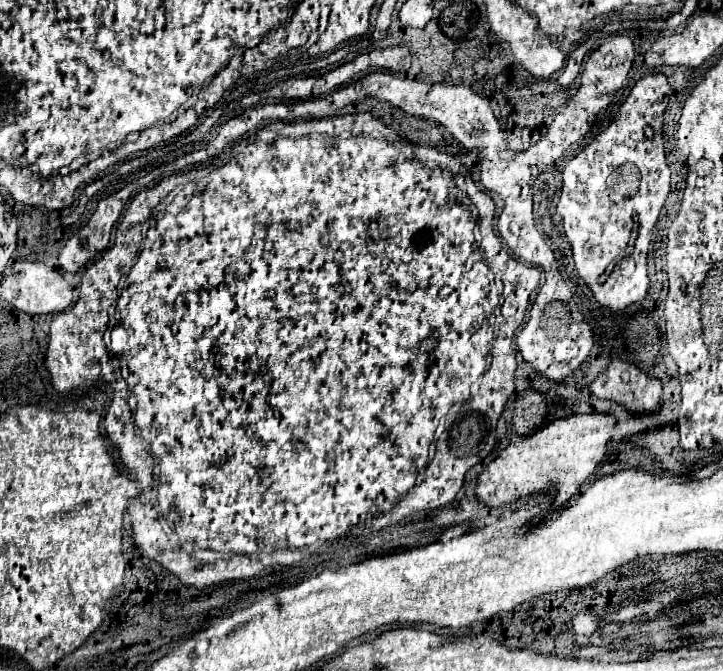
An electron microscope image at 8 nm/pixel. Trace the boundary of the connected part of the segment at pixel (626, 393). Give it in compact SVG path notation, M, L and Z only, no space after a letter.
M614 360L590 384L596 398L618 402L630 412L658 414L662 402L662 384L658 378L646 376L640 368L626 360Z

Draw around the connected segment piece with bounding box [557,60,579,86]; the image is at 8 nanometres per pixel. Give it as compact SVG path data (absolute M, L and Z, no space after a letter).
M569 60L564 72L559 76L558 83L562 86L567 86L573 83L579 73L579 65L575 61Z

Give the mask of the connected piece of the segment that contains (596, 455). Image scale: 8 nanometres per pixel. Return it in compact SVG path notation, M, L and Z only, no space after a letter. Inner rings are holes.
M572 414L554 420L524 440L510 444L492 460L478 478L476 494L486 506L508 506L524 496L546 492L554 496L554 504L566 504L580 488L580 484L610 456L610 430L616 418L610 414ZM494 488L494 496L492 490Z

